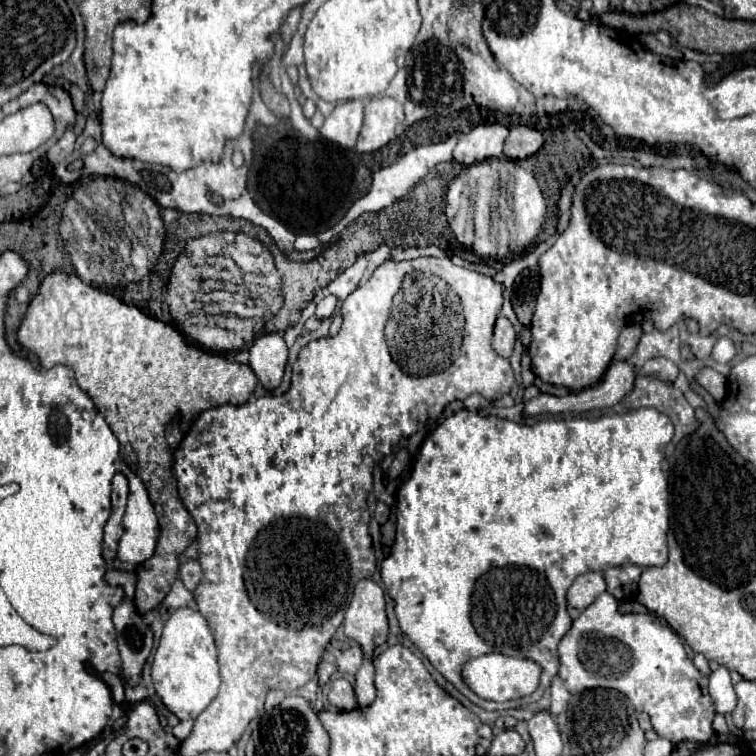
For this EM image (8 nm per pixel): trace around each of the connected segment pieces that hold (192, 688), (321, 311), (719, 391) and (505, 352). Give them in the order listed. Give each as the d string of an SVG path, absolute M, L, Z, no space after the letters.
M183 607L169 617L153 657L151 677L155 683L155 691L163 699L165 707L181 721L195 719L215 699L221 683L217 647L207 619L197 609Z
M327 295L327 297L325 297L325 299L323 299L319 305L317 305L315 315L317 315L319 319L325 319L325 317L333 315L335 307L337 307L337 297L335 297L335 295Z
M701 369L701 371L697 373L695 381L697 381L707 393L711 393L719 403L721 403L721 399L725 399L725 395L727 395L727 377L725 377L725 375L717 373L715 369Z
M499 317L497 323L495 323L495 333L493 333L493 349L495 349L495 353L509 359L511 353L513 353L515 341L517 341L517 333L515 333L513 325L505 317Z

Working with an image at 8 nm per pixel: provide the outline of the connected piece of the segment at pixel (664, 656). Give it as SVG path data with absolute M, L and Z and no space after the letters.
M603 593L601 597L597 597L597 601L591 603L573 621L573 627L567 631L567 635L559 643L559 661L561 661L559 677L563 679L565 687L571 693L581 693L593 687L617 689L629 697L629 701L633 703L637 711L649 713L653 729L661 737L673 743L679 743L683 739L705 743L713 737L711 721L715 715L715 707L707 691L709 679L695 669L693 661L685 653L681 637L667 623L661 623L651 613L645 613L645 615L619 613L617 601L611 593Z

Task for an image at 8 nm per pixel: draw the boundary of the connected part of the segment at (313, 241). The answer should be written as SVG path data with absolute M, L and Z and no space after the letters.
M299 235L295 241L295 249L297 251L307 251L307 249L317 249L321 243L315 235Z

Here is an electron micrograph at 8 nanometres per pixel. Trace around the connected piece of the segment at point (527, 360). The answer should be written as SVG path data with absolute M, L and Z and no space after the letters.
M523 351L523 385L531 385L533 379L535 379L535 373L531 371L531 357L529 357L529 351Z

